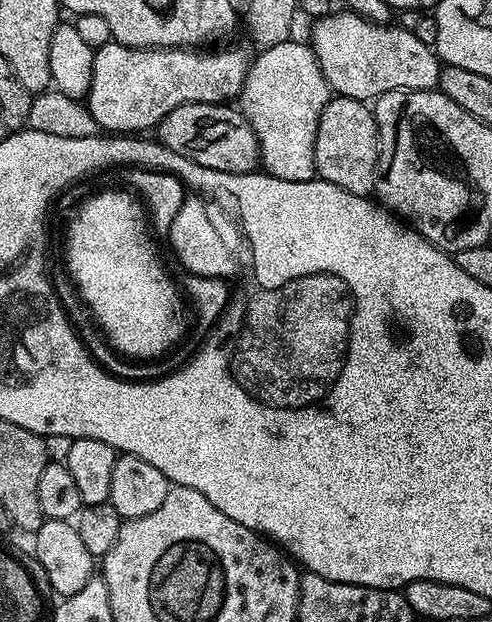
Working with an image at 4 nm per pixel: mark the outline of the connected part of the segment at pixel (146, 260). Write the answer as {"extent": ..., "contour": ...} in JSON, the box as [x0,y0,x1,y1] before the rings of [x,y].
{"extent":[69,189,185,359],"contour":[[[113,189],[110,193],[97,193],[78,211],[69,229],[69,273],[82,299],[97,316],[96,324],[102,325],[104,336],[118,353],[129,359],[157,359],[168,354],[185,333],[182,294],[179,289],[177,294],[168,271],[157,258],[157,249],[149,238],[151,225],[144,204],[132,192],[124,192]]]}

